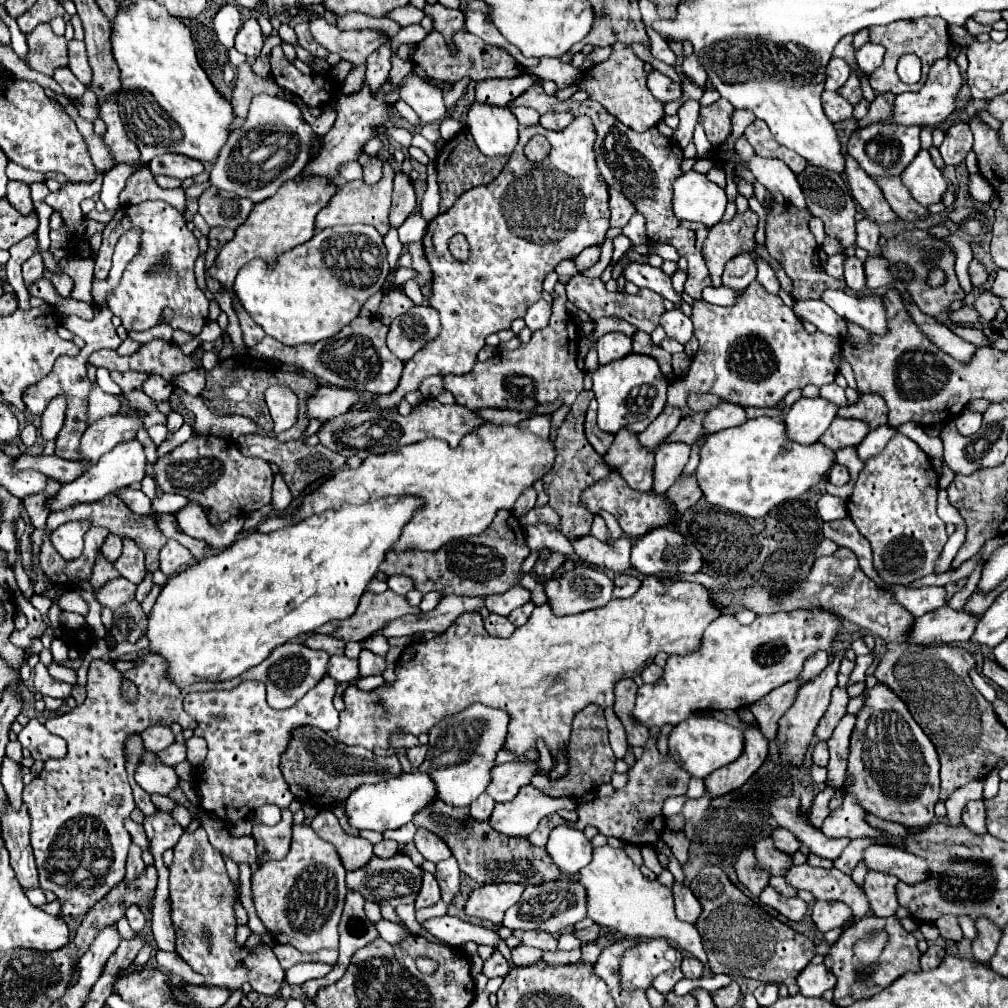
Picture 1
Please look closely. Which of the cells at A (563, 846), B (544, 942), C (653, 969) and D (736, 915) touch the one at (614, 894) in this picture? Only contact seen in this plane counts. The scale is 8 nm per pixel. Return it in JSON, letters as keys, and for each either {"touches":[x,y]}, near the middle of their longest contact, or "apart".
{"A":{"touches":[588,863]},"B":"apart","C":{"touches":[665,939]},"D":{"touches":[702,943]}}

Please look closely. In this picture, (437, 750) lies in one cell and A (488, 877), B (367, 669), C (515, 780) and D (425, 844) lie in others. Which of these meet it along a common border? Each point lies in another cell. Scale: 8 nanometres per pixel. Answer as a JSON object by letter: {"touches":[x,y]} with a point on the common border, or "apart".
{"A":{"touches":[451,805]},"B":"apart","C":{"touches":[488,778]},"D":"apart"}

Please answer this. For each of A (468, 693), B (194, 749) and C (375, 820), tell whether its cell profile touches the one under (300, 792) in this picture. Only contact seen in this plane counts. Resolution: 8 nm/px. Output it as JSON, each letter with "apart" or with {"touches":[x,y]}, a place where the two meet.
{"A":{"touches":[345,743]},"B":"apart","C":{"touches":[373,782]}}

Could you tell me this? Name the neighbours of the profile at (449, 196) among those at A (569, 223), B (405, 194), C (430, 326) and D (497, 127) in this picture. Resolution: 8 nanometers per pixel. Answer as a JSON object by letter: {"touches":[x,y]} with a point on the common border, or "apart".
{"A":{"touches":[477,185]},"B":"apart","C":"apart","D":{"touches":[479,149]}}

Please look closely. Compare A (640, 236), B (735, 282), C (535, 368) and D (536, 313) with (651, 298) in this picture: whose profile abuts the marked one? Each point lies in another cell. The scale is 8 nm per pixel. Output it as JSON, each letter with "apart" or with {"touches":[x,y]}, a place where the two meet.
{"A":"apart","B":"apart","C":{"touches":[564,291]},"D":"apart"}

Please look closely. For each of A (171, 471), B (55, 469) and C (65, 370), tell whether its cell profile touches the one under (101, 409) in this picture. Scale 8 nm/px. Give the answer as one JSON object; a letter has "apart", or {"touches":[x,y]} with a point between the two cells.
{"A":"apart","B":"apart","C":{"touches":[86,409]}}

